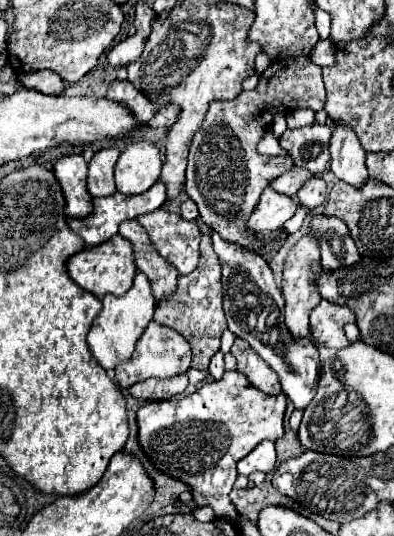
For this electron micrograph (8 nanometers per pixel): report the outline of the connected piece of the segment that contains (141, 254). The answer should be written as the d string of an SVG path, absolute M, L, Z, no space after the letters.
M125 221L119 227L119 235L131 241L135 265L139 271L143 271L149 277L155 301L161 303L169 295L173 295L173 291L177 289L177 277L179 277L177 269L171 263L165 263L165 259L161 259L157 251L153 251L145 235L145 229L137 221Z

